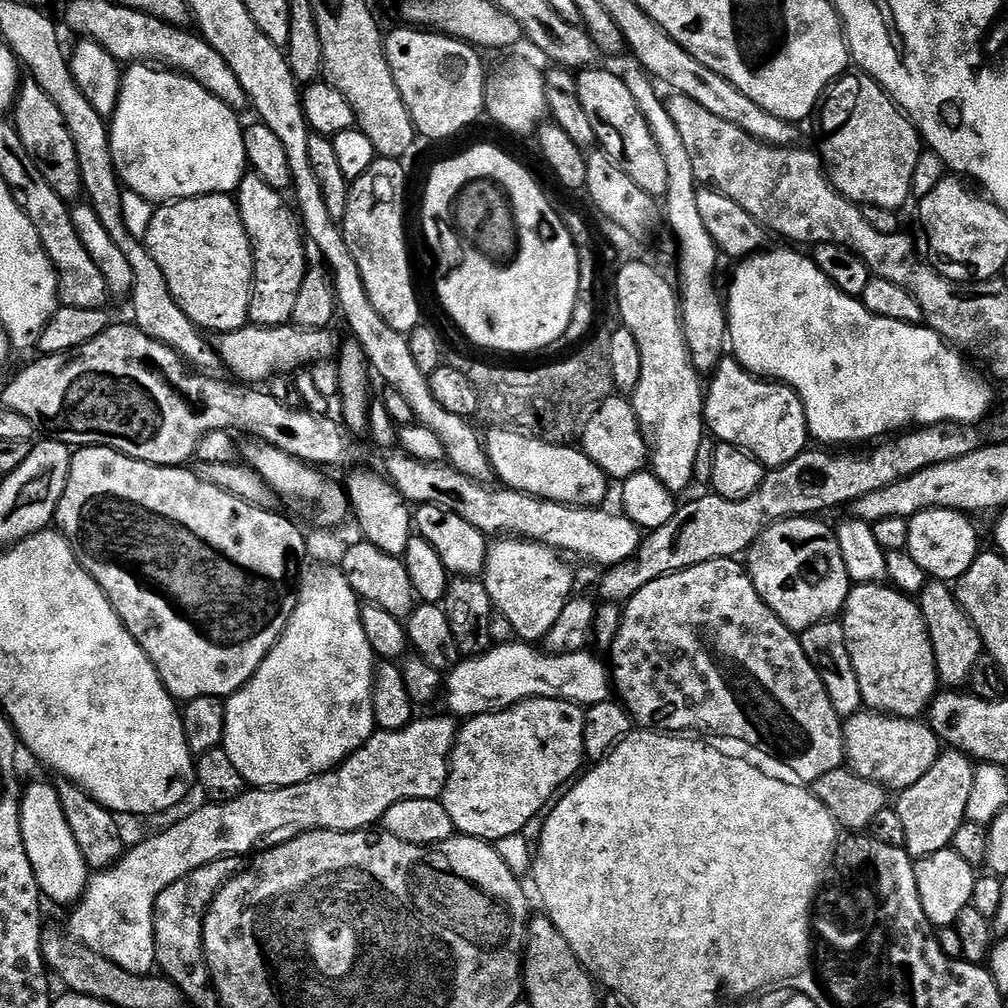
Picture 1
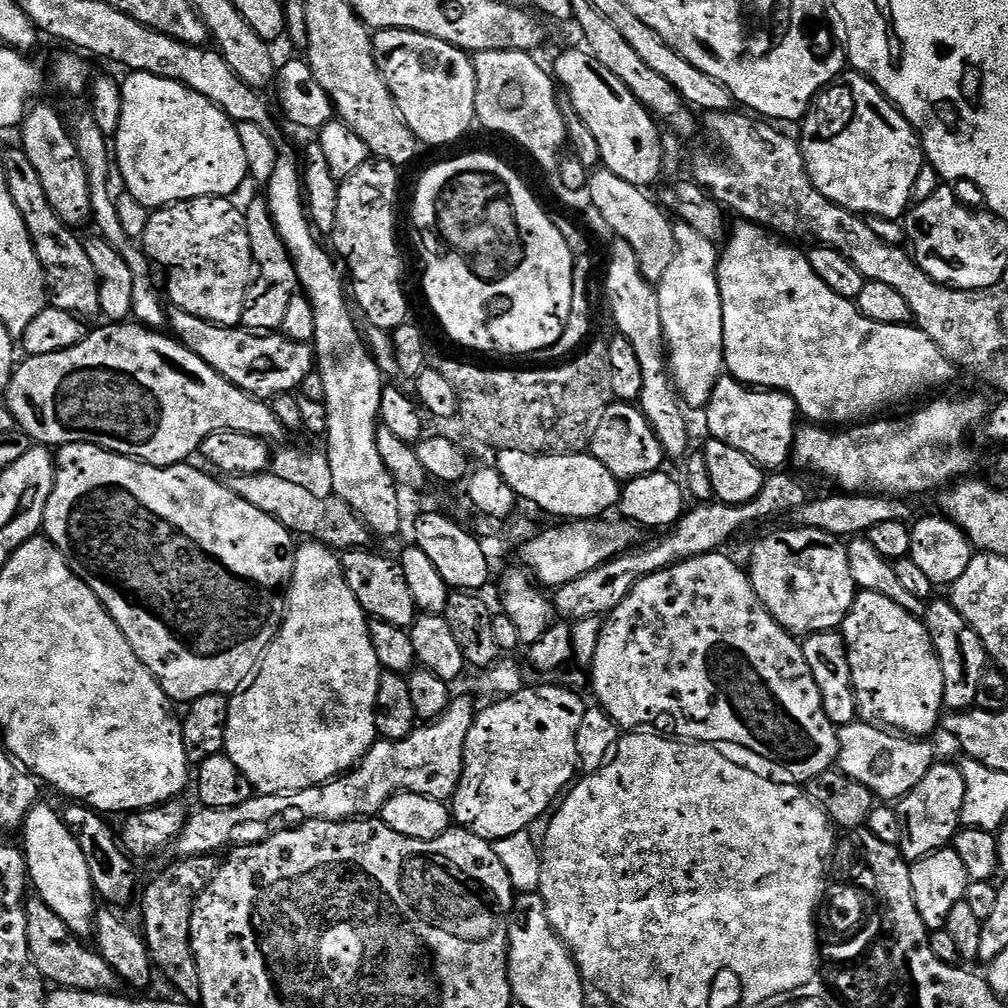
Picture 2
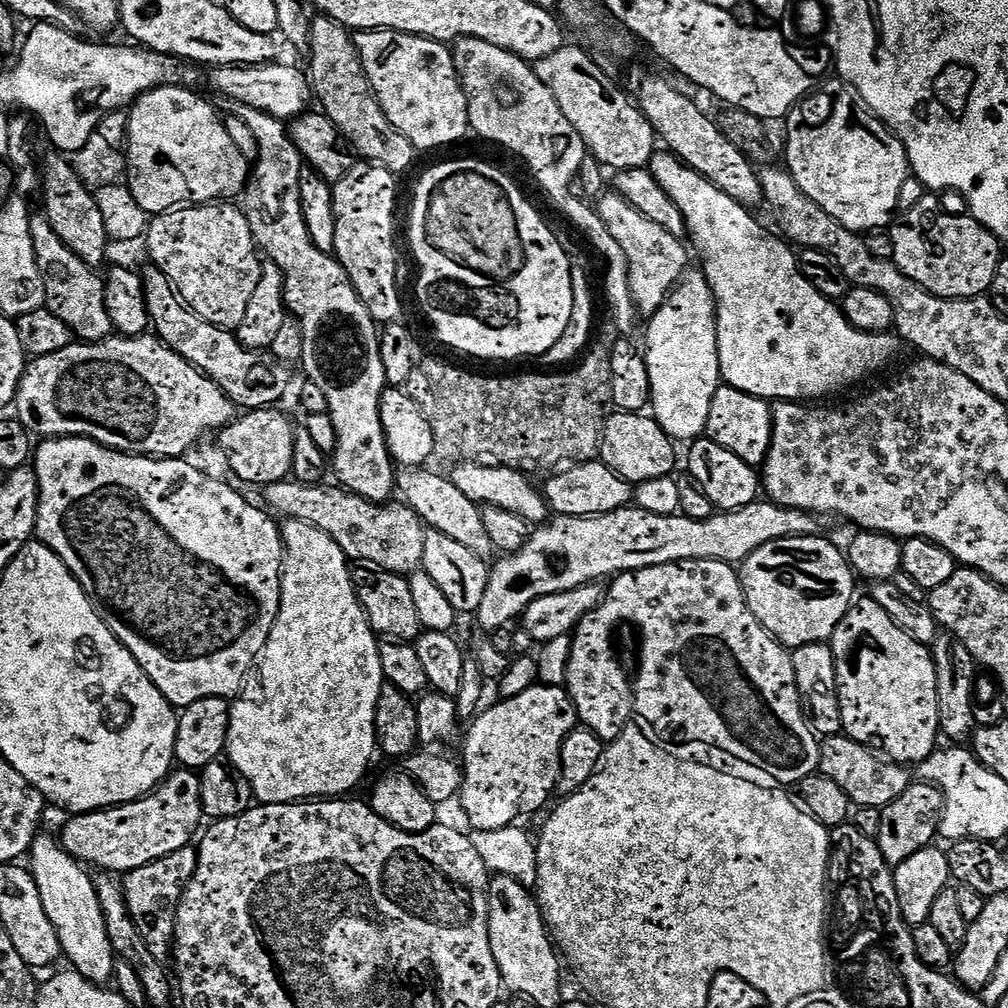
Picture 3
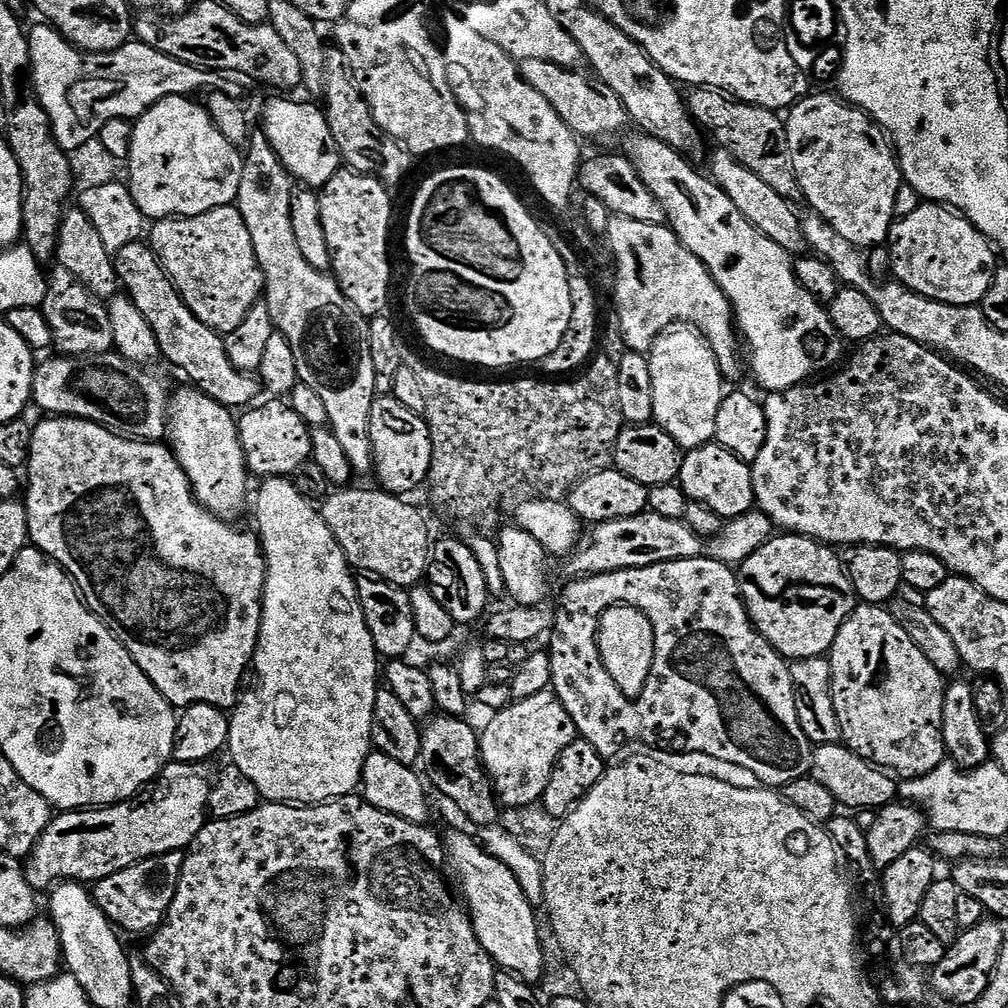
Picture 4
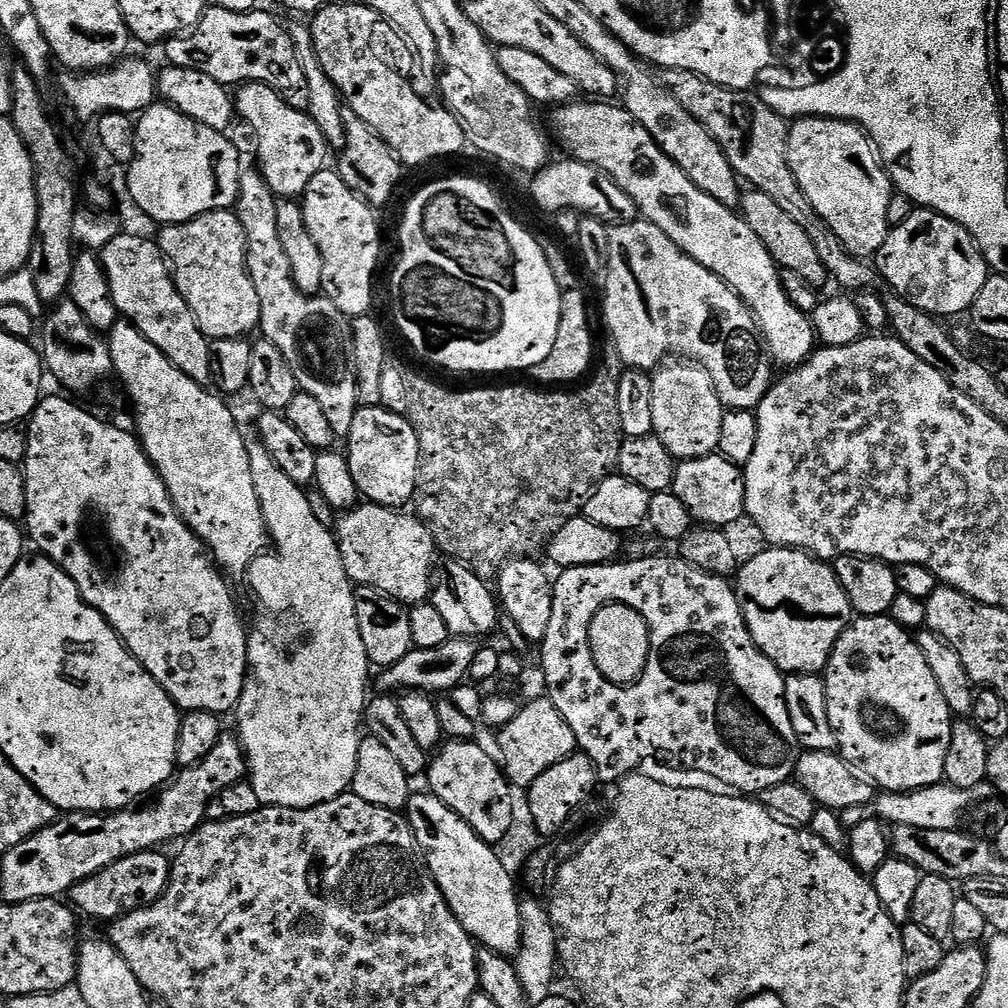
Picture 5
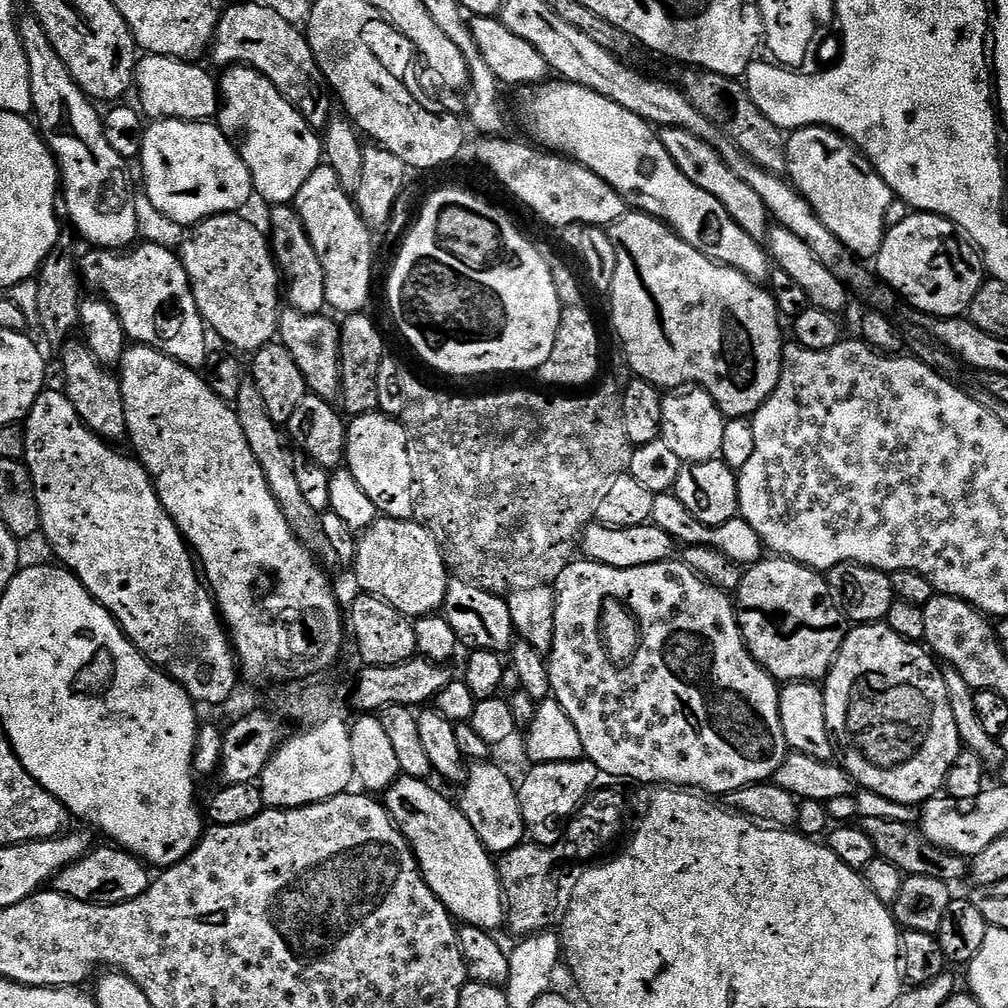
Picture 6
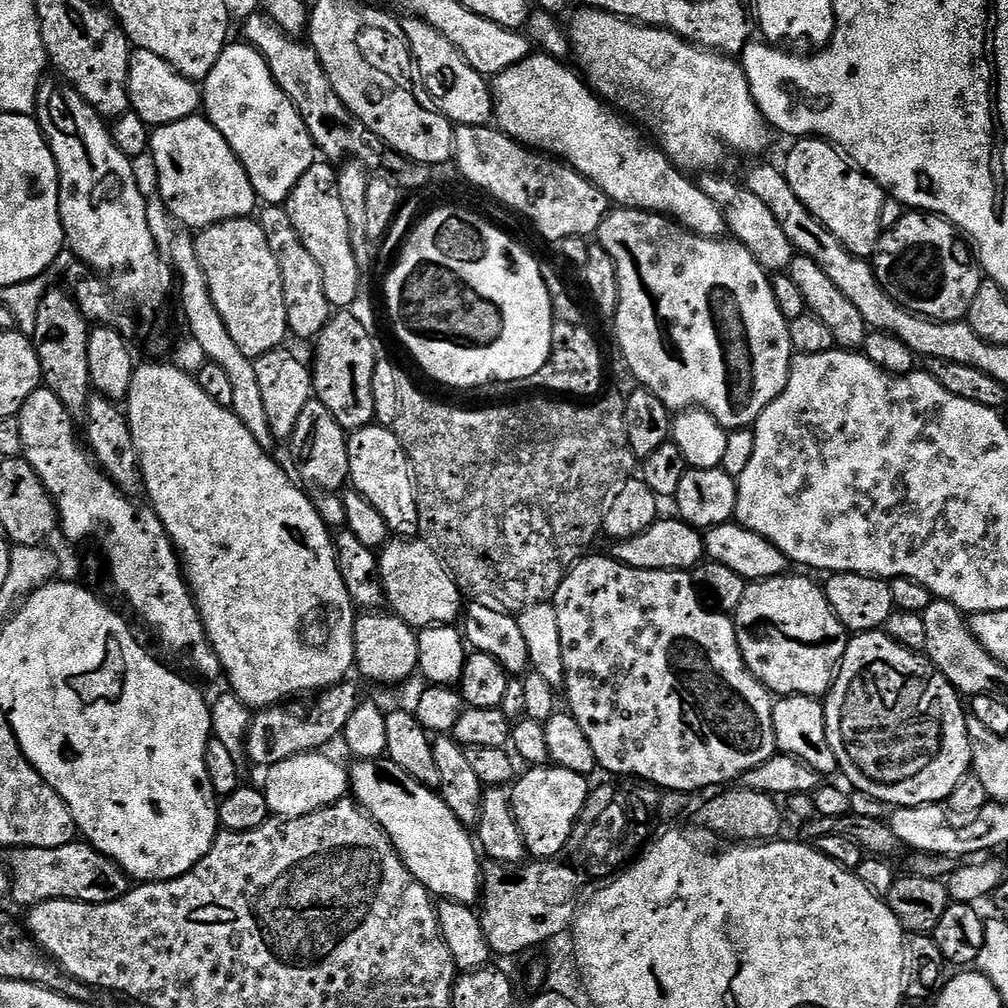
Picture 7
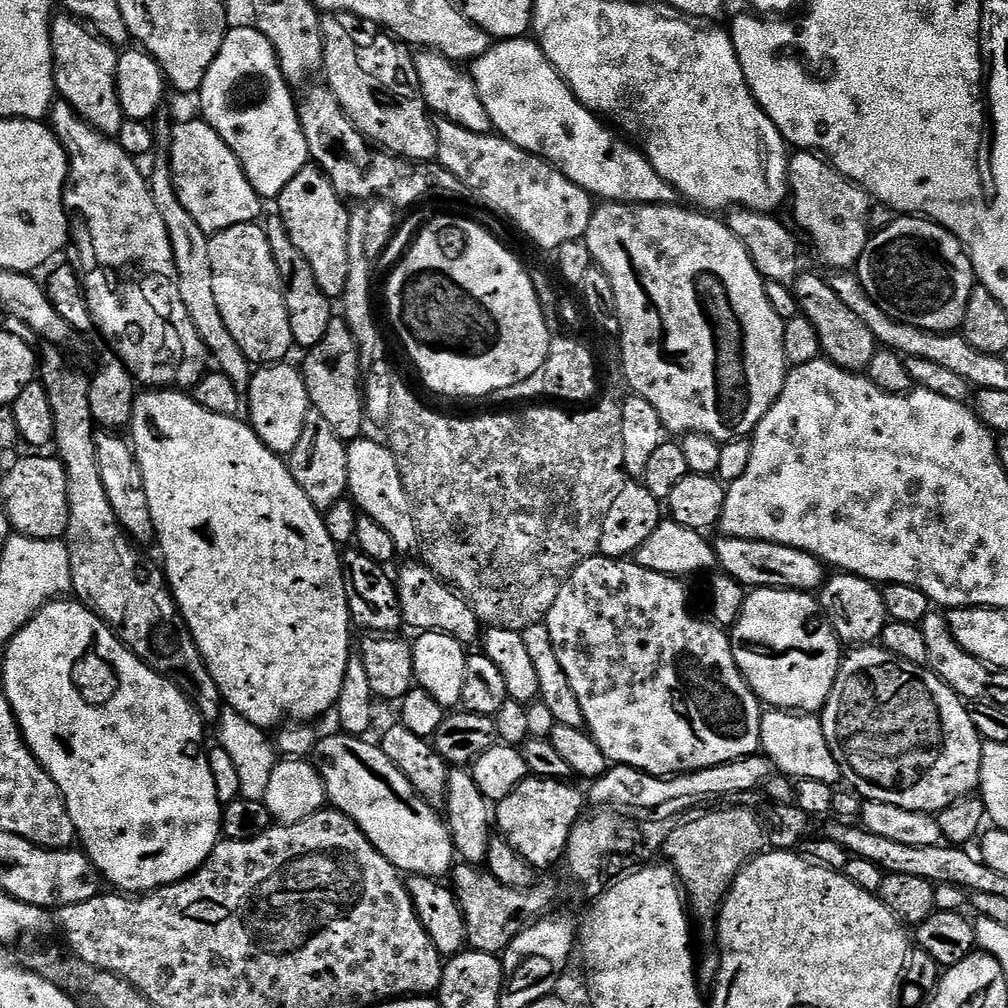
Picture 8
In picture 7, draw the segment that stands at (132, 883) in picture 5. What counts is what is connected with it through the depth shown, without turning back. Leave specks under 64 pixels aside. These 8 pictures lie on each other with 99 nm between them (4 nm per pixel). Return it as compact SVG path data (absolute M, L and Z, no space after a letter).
M73 842L57 848L14 848L7 856L10 896L23 906L51 900L109 904L130 891L130 877L87 842Z

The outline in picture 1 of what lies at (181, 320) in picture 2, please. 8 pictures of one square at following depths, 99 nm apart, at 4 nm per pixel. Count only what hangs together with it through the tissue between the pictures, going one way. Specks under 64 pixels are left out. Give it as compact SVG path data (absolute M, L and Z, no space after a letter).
M291 322L281 324L279 328L261 328L245 326L225 332L219 337L218 356L240 382L267 381L273 374L291 373L291 368L299 364L316 364L319 360L339 357L342 351L342 339L331 327L301 328Z

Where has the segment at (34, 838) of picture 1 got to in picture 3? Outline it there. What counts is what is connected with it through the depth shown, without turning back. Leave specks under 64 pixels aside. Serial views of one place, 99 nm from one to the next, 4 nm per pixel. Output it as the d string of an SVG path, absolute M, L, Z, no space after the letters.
M47 834L36 837L30 853L31 860L30 871L36 879L38 894L42 894L42 906L46 906L46 914L50 922L54 922L54 930L58 930L60 948L66 960L68 956L72 963L69 965L92 983L107 985L118 965L118 957L106 930L106 918L102 918L102 906L92 885L92 876L84 873L85 865L73 858L58 843L57 837L55 840Z

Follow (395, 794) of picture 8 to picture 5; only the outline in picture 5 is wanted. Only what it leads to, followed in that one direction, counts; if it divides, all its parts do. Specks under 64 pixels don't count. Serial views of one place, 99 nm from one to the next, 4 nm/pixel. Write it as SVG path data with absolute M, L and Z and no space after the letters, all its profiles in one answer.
M424 792L409 795L406 819L426 853L428 869L438 882L454 918L462 922L477 945L509 958L515 957L522 938L521 897L516 896L511 874L496 857L497 849L493 845L481 840L480 835L437 796Z

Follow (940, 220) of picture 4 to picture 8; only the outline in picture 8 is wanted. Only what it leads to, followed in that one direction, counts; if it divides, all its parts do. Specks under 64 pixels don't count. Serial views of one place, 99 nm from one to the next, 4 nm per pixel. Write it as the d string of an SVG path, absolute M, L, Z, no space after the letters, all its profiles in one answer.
M911 214L901 215L881 232L873 231L869 235L866 250L862 250L862 258L858 258L854 275L860 279L862 290L872 299L874 306L878 306L878 310L890 318L906 326L945 334L955 333L963 325L970 294L978 286L972 259L968 257L962 241L942 225Z

